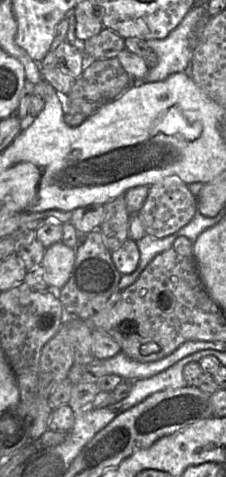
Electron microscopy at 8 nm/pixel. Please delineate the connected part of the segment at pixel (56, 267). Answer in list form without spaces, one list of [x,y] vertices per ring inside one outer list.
[[[57,242],[46,248],[42,266],[46,273],[49,290],[60,290],[68,282],[76,259],[76,249]]]

